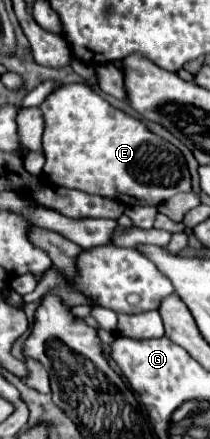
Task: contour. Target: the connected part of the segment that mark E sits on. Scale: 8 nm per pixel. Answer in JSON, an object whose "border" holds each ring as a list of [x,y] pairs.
{"border":[[[61,85],[41,103],[41,111],[45,117],[43,151],[47,163],[43,173],[47,181],[111,199],[129,195],[141,205],[161,205],[177,191],[191,189],[183,153],[151,133],[139,119],[111,107],[89,85]]]}

